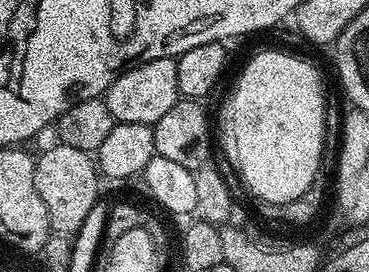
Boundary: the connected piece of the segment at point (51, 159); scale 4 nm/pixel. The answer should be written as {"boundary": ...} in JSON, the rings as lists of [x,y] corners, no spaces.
{"boundary":[[[58,142],[34,162],[36,190],[40,190],[40,198],[48,210],[48,222],[51,233],[59,236],[73,237],[74,233],[84,226],[84,218],[99,203],[98,180],[100,169],[95,157],[84,150],[76,150],[72,146]]]}

